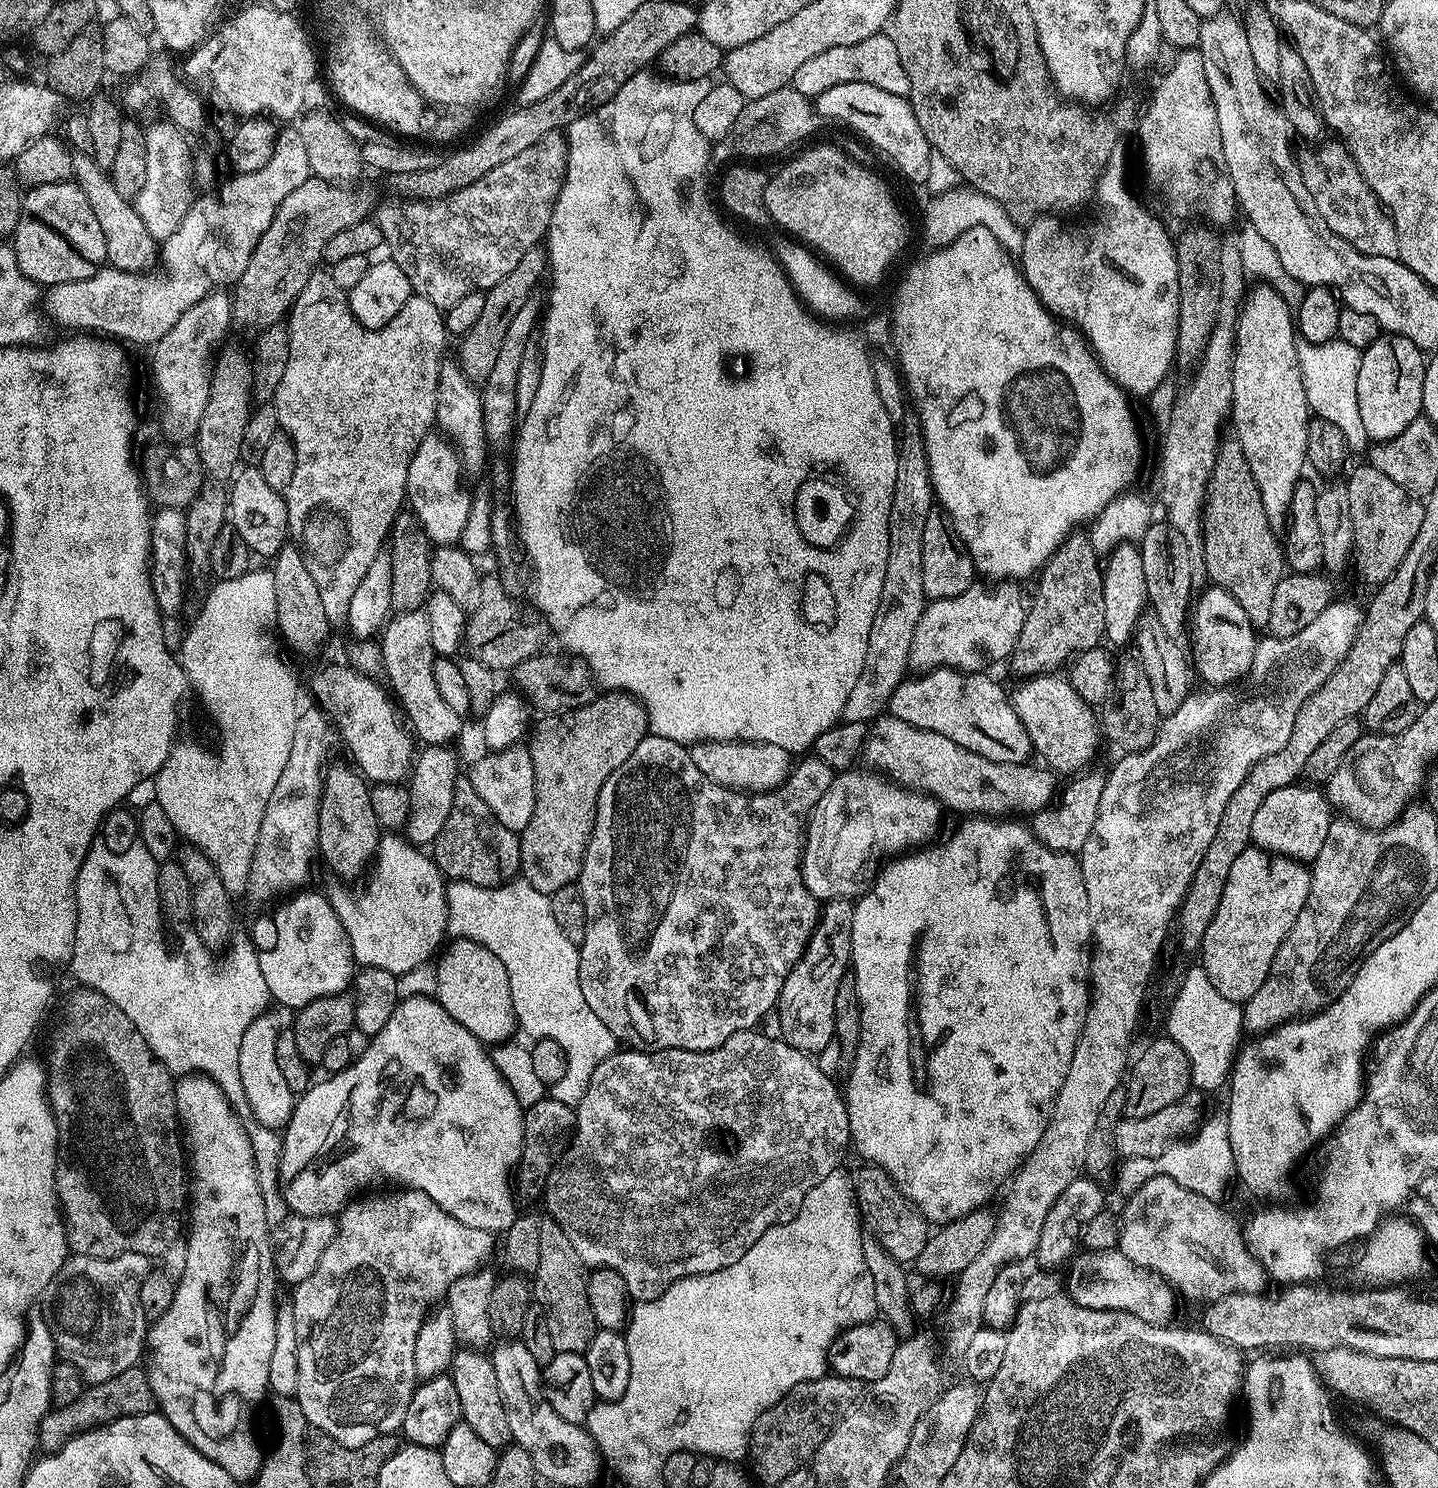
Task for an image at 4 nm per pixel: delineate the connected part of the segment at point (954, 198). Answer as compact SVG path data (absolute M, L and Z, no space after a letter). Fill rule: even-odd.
M959 186L953 192L944 192L936 196L928 204L924 212L924 240L929 249L950 246L959 236L966 234L971 228L985 228L998 238L1000 245L1008 251L1009 256L1019 257L1024 241L1024 228L1008 217L1006 210L998 202L986 194L973 190L968 186Z

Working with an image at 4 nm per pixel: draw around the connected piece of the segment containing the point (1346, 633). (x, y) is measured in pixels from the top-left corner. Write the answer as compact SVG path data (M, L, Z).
M1336 598L1330 606L1326 606L1326 610L1322 610L1322 614L1318 614L1318 618L1314 618L1314 622L1310 622L1310 626L1306 626L1306 630L1298 630L1298 634L1289 636L1268 634L1265 640L1264 637L1257 639L1250 670L1242 679L1234 684L1205 687L1205 692L1189 692L1174 714L1161 719L1160 728L1150 746L1140 752L1121 755L1112 773L1107 773L1102 802L1098 802L1098 822L1094 822L1094 830L1090 830L1090 838L1086 838L1086 846L1082 846L1078 854L1082 878L1086 878L1094 945L1086 1022L1074 1046L1074 1058L1070 1058L1066 1082L1062 1082L1062 1090L1058 1090L1050 1122L1038 1146L1011 1177L1004 1212L999 1213L997 1228L990 1242L982 1254L978 1254L978 1258L974 1258L974 1262L970 1262L970 1266L955 1277L956 1289L949 1300L947 1297L939 1313L948 1331L950 1355L963 1358L974 1334L985 1327L986 1294L998 1276L998 1270L1006 1264L1027 1261L1027 1256L1037 1251L1046 1214L1065 1193L1066 1186L1085 1175L1086 1150L1102 1106L1106 1106L1110 1092L1122 1084L1130 1064L1128 1043L1136 1032L1140 1007L1144 1004L1144 991L1156 968L1160 947L1168 936L1168 927L1169 930L1173 927L1180 904L1194 878L1194 870L1198 870L1198 862L1202 862L1202 854L1206 854L1210 842L1214 842L1214 834L1218 834L1218 824L1222 822L1227 803L1242 786L1253 766L1290 742L1290 730L1294 730L1298 714L1346 658L1359 634L1364 615L1361 605L1359 608L1348 600Z

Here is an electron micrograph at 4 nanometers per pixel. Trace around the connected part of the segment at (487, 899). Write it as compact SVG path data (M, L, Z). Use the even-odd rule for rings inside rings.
M458 880L448 884L448 932L453 937L473 940L486 946L486 950L493 952L502 962L502 966L506 966L517 1025L522 1032L524 1028L525 1034L532 1036L533 1041L558 1042L568 1059L568 1069L564 1077L550 1085L551 1099L575 1106L583 1092L581 1085L584 1085L585 1077L594 1074L597 1066L617 1051L618 1041L614 1034L610 1034L606 1022L602 1022L602 1018L598 1018L598 1014L590 1010L586 998L582 998L582 986L578 978L580 953L577 945L572 944L570 938L562 934L562 930L558 930L558 922L554 922L551 899L534 890L534 886L523 882L509 882L499 888L483 888Z

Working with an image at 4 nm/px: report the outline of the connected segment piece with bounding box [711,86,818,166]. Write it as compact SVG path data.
M792 87L774 90L762 98L747 101L734 126L722 139L713 143L712 160L722 166L731 162L752 162L754 158L768 158L780 154L806 139L818 123L815 107L809 97L794 91Z

